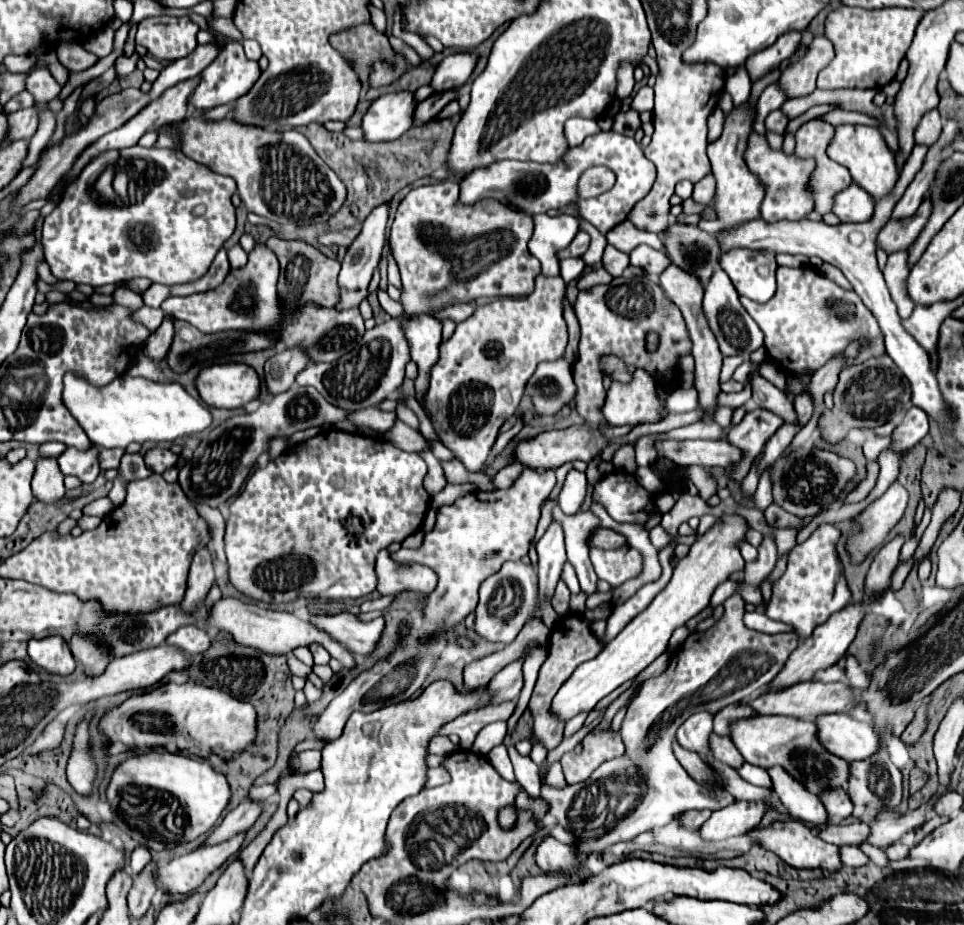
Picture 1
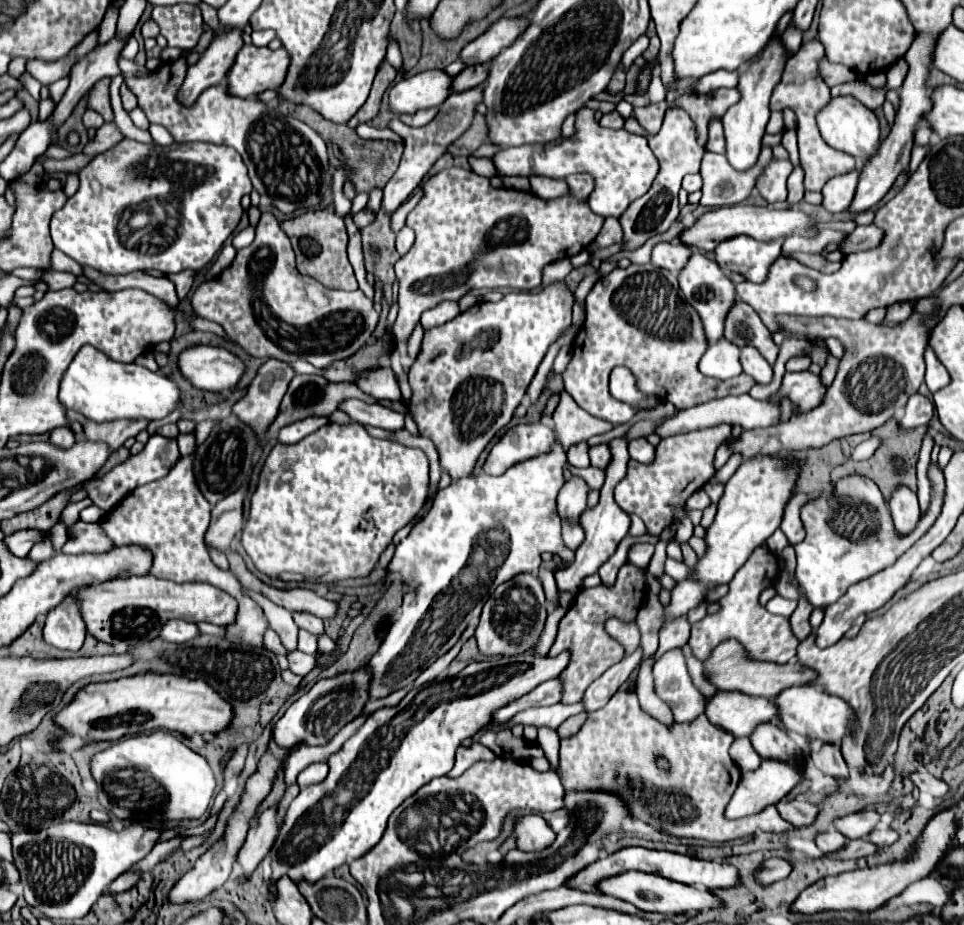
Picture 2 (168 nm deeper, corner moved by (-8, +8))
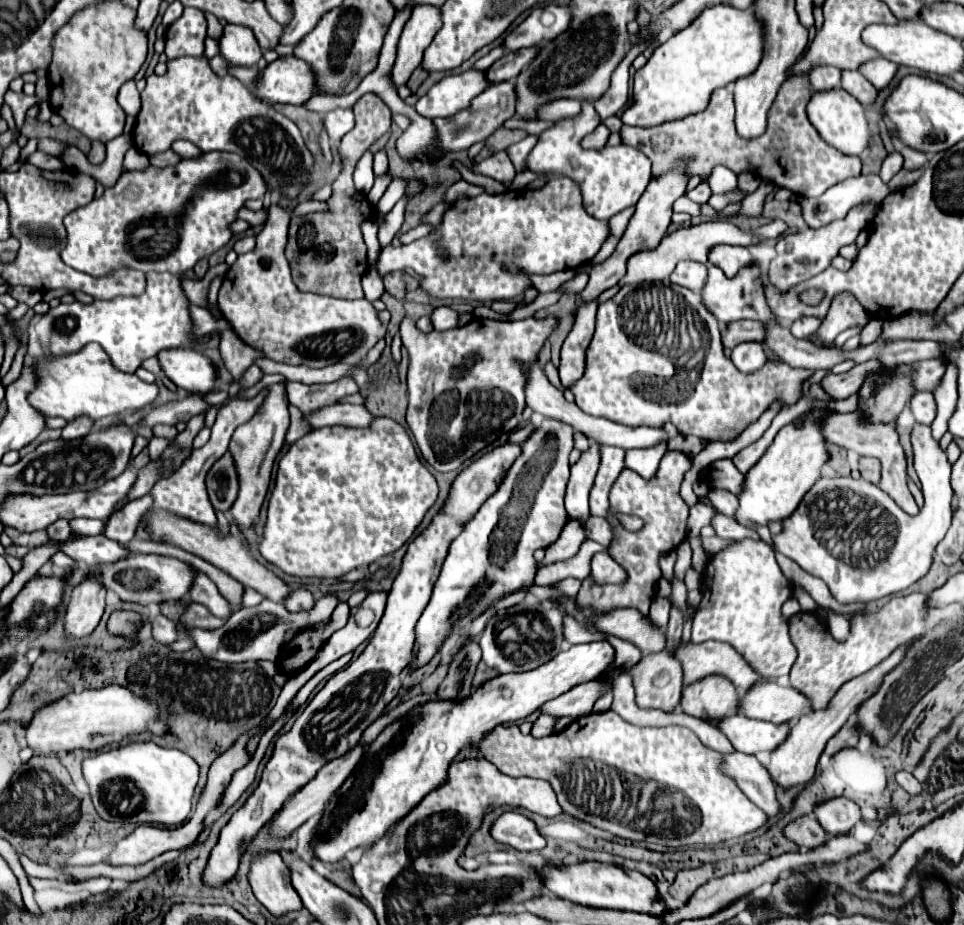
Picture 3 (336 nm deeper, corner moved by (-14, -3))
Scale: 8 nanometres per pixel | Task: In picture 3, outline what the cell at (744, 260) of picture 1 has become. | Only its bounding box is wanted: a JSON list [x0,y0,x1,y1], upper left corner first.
[708,245,752,277]

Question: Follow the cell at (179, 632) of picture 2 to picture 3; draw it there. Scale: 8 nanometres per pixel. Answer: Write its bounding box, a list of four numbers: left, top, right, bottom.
[150,613,178,645]

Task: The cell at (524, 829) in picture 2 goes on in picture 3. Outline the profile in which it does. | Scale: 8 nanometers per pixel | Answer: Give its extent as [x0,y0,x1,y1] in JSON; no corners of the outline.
[490,811,546,851]

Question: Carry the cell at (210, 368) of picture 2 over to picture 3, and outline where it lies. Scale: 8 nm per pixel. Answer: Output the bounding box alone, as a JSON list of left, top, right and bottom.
[158,349,216,393]

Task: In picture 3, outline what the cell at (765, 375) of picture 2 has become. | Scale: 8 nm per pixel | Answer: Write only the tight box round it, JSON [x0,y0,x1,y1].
[730,341,766,371]

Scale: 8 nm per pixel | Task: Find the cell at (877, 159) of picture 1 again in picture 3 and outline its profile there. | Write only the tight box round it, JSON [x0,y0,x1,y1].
[806,89,870,155]

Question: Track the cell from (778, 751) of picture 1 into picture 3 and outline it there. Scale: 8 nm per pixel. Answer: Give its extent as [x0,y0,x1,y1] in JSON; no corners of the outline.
[680,675,738,719]

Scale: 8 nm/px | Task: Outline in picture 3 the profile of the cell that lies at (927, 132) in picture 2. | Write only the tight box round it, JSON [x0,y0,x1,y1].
[900,147,926,169]

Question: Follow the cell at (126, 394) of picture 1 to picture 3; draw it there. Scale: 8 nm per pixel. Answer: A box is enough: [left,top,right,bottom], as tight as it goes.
[28,343,158,421]

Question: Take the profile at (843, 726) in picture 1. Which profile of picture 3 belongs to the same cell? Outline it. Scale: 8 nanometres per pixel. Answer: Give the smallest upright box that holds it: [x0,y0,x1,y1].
[738,681,810,723]

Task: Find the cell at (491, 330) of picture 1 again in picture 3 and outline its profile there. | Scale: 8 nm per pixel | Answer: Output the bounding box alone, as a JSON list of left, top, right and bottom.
[400,317,556,471]

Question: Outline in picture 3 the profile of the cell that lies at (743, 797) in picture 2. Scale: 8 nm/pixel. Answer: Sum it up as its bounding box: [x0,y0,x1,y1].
[766,643,908,787]

